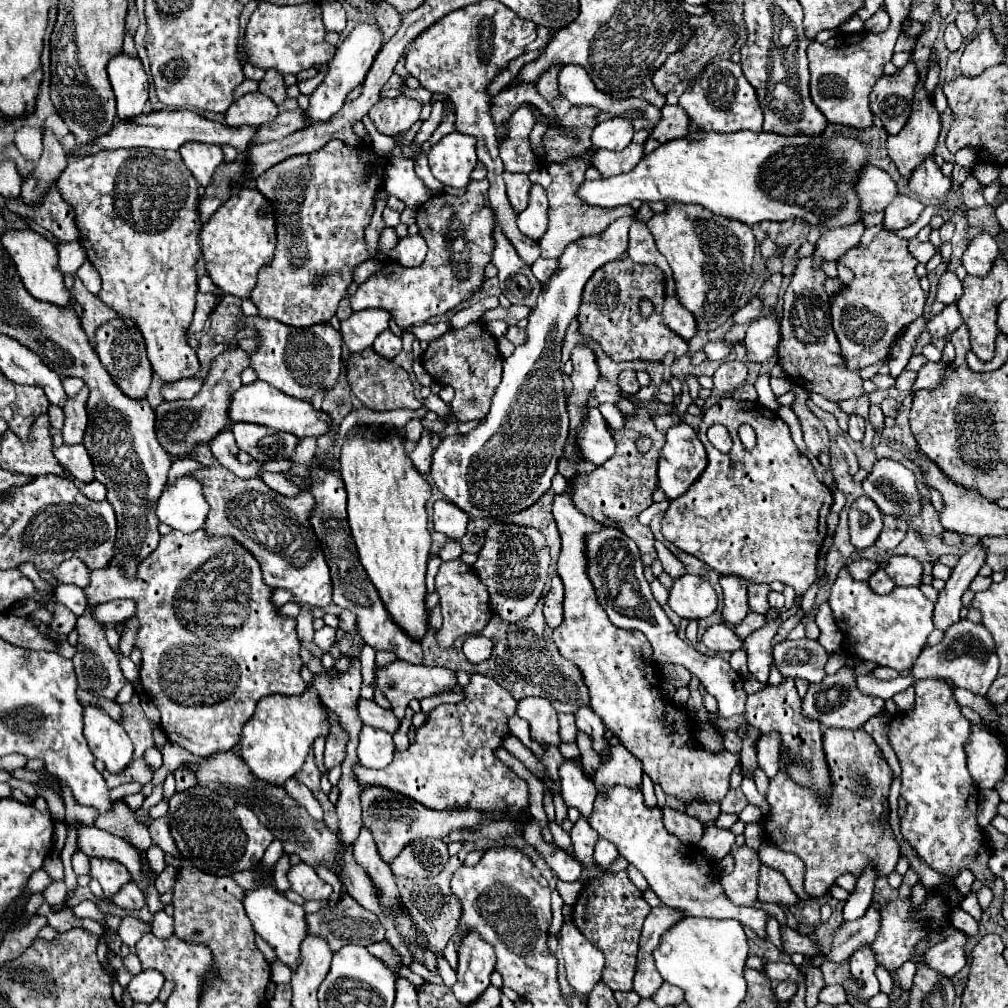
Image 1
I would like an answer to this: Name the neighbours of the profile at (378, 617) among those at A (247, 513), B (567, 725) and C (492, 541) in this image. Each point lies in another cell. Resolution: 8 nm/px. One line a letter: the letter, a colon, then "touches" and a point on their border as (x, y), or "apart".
A: touches (320, 544)
B: apart
C: apart

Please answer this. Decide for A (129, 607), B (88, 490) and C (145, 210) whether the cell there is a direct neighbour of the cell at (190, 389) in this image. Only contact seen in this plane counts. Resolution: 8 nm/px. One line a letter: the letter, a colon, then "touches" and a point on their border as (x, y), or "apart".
A: apart
B: apart
C: touches (179, 379)

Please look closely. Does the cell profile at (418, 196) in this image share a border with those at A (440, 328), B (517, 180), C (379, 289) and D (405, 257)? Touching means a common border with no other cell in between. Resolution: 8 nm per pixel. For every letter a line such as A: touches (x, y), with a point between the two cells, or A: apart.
A: apart
B: apart
C: touches (424, 203)
D: apart

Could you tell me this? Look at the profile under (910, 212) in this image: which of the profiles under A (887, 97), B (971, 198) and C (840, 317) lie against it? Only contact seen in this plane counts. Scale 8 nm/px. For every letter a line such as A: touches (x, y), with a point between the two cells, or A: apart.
A: apart
B: apart
C: touches (888, 229)

